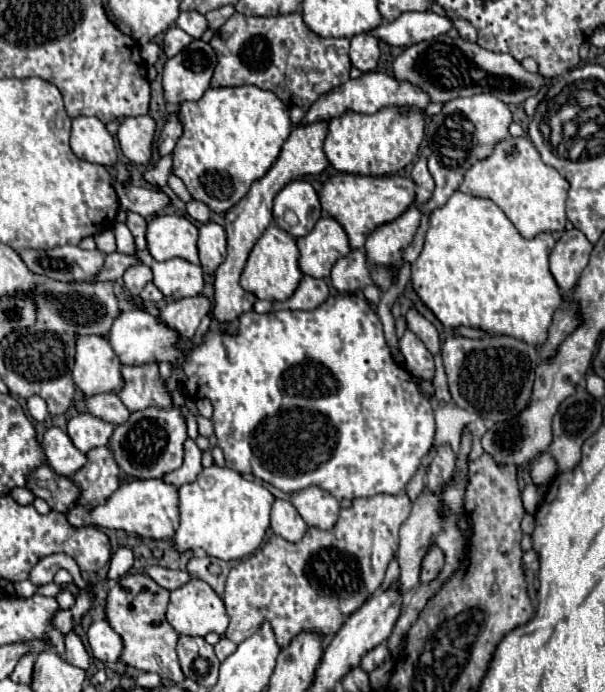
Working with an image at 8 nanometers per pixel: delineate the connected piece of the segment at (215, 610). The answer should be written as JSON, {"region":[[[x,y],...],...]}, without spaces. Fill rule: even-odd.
{"region":[[[191,579],[187,585],[175,589],[171,593],[169,609],[167,609],[167,621],[179,635],[199,635],[205,637],[207,633],[219,633],[223,635],[229,625],[229,616],[225,611],[223,599],[209,587],[209,583],[201,579]]]}

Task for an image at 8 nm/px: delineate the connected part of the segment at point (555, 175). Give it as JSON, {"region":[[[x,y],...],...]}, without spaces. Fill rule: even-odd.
{"region":[[[509,137],[497,143],[491,157],[477,161],[465,173],[459,191],[495,201],[525,239],[533,239],[539,233],[563,231],[567,223],[565,201],[569,183],[555,167],[541,161],[539,151],[527,137]]]}

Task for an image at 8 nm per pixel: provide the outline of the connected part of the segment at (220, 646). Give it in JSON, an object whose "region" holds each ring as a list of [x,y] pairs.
{"region":[[[221,637],[221,641],[215,645],[215,655],[217,655],[219,661],[223,661],[223,659],[227,659],[235,649],[237,649],[237,645],[235,645],[233,641],[229,641],[227,637]]]}

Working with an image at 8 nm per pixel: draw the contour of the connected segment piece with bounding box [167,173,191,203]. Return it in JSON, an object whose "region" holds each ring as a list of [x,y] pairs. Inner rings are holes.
{"region":[[[169,173],[169,187],[187,203],[187,201],[191,201],[191,195],[189,195],[189,191],[185,189],[185,185],[181,183],[181,179],[177,179],[177,175],[173,175],[173,173]]]}

